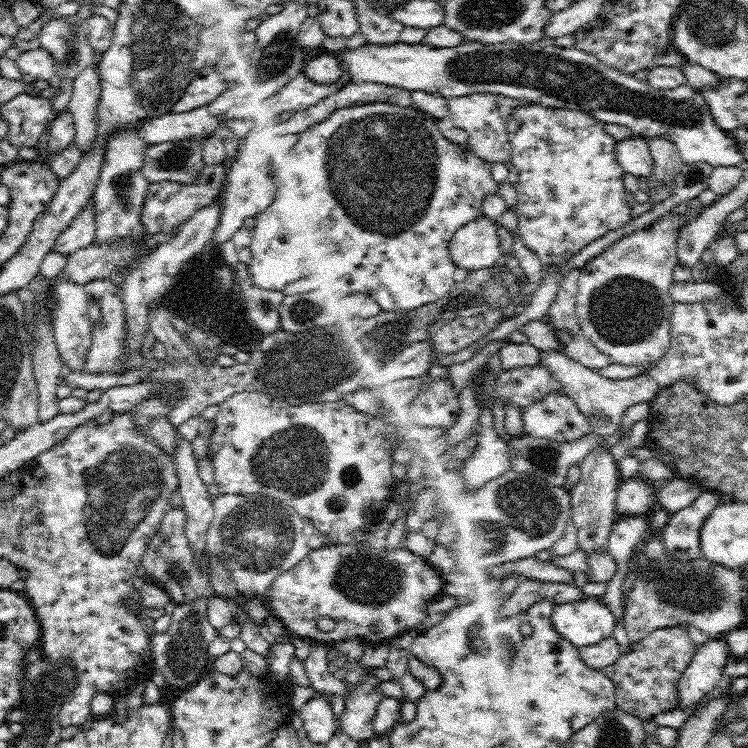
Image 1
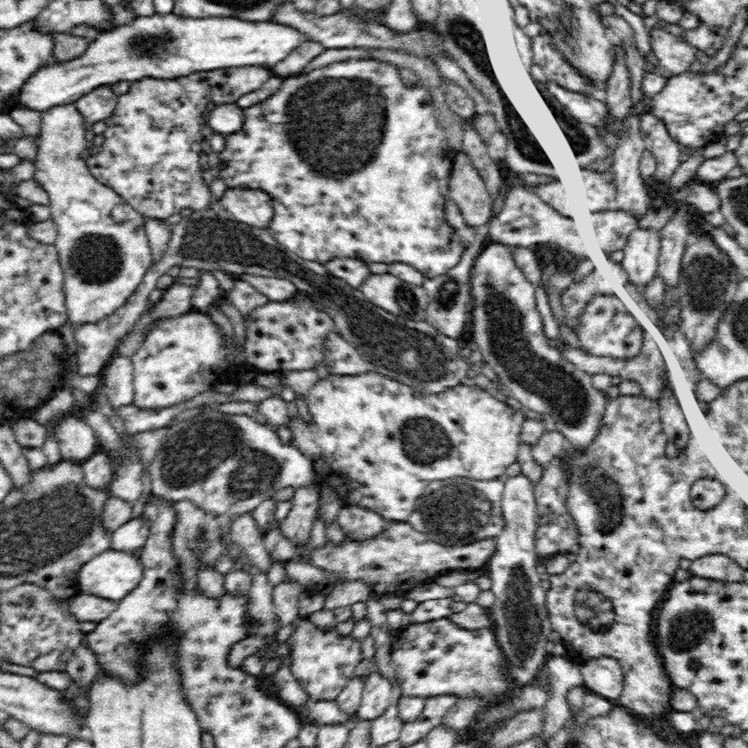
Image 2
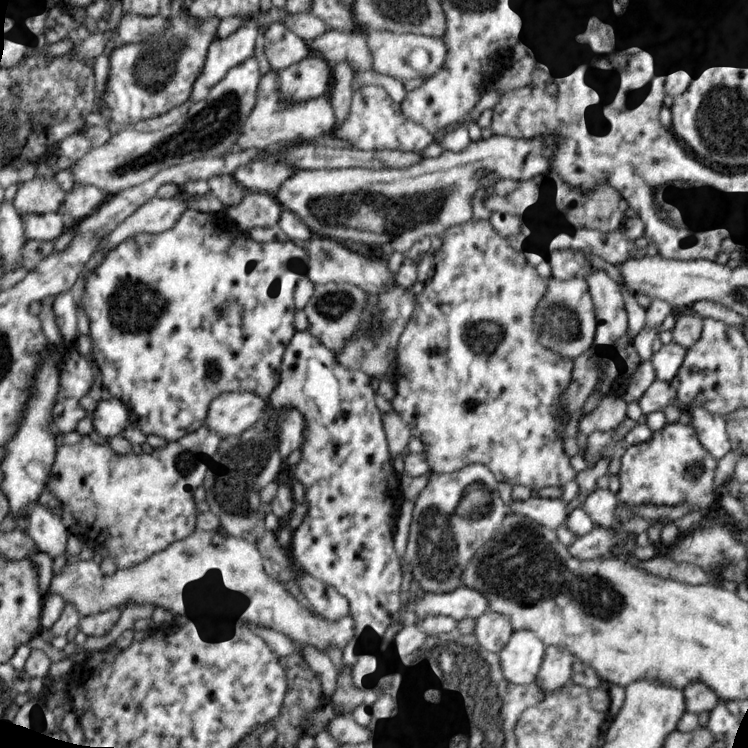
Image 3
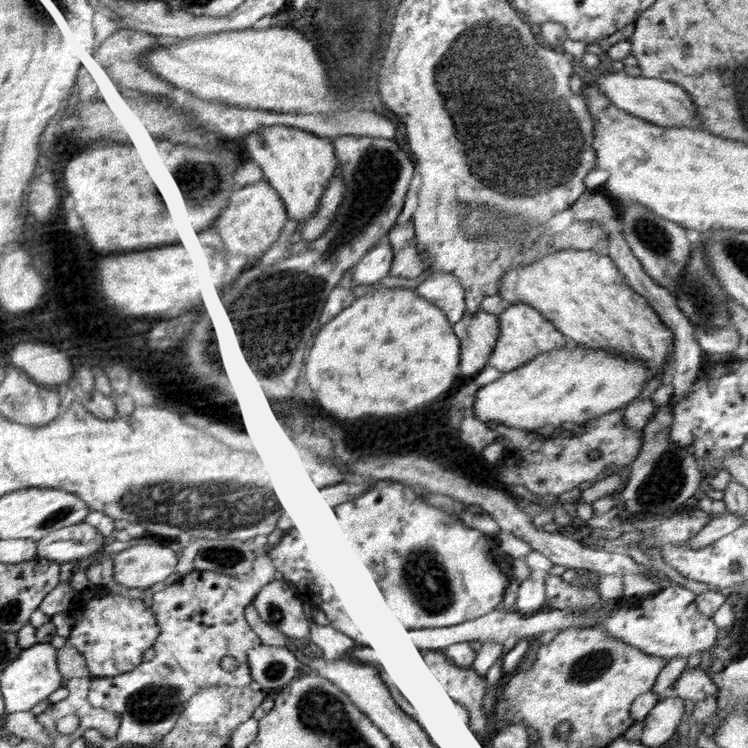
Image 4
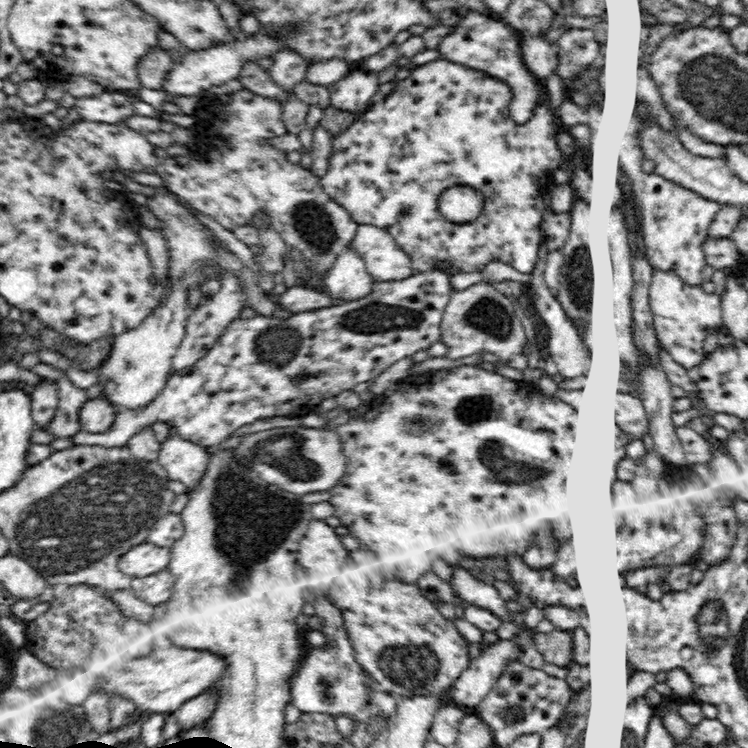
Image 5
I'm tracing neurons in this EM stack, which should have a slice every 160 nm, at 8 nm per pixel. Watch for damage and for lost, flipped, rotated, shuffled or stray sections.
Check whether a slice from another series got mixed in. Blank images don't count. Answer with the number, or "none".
4

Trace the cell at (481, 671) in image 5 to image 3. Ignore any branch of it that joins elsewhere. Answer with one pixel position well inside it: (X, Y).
(711, 427)

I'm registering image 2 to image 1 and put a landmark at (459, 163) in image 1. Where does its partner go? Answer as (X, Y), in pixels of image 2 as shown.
(255, 131)

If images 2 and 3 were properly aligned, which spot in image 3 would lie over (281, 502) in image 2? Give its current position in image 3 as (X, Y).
(517, 486)

